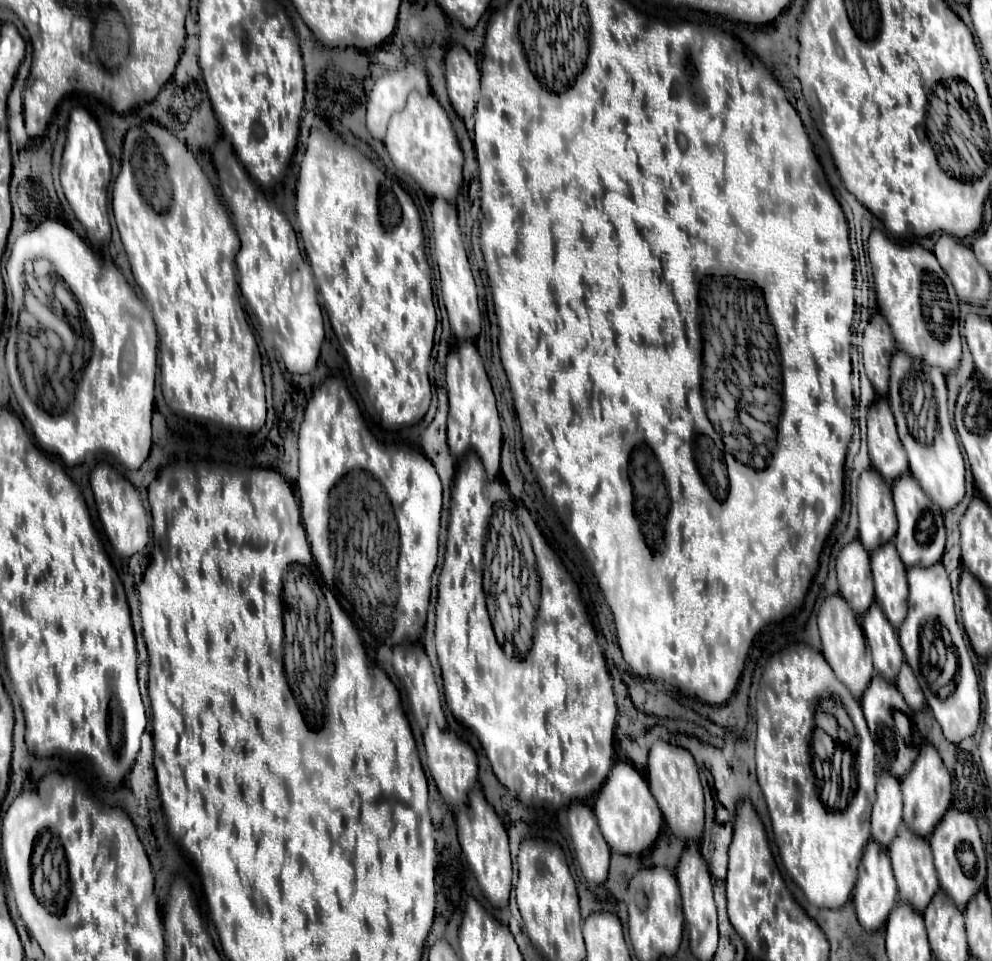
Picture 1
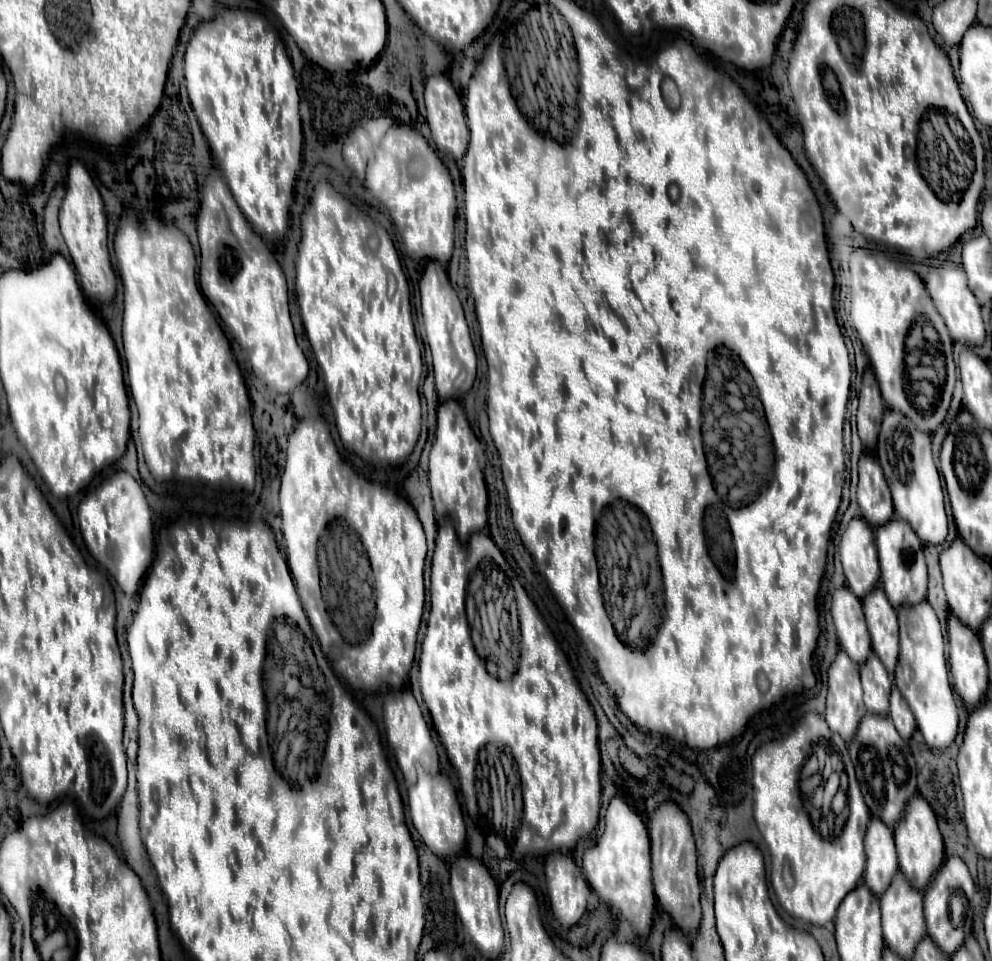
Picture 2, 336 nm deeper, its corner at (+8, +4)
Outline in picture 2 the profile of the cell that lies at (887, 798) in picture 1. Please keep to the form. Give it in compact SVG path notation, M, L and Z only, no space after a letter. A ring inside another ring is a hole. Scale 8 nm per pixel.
M871 817L867 835L865 835L865 853L867 867L863 881L875 895L881 895L897 871L897 851L894 842L894 830L889 825L881 825L877 817Z

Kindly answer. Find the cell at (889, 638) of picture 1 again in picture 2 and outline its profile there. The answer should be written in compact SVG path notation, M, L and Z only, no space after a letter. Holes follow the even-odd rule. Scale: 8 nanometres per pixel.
M871 653L861 665L861 683L865 691L865 707L871 713L887 715L889 713L889 691L893 687L893 681L889 679L887 669L883 667L881 659Z

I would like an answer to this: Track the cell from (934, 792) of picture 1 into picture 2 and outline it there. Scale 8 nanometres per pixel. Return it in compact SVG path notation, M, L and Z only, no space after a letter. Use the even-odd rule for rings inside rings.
M915 793L909 799L909 813L905 813L905 817L901 817L901 825L897 825L897 829L895 829L895 845L897 845L897 853L899 853L901 873L911 881L913 887L923 891L929 885L933 873L943 863L945 847L943 847L943 839L941 839L941 833L937 827L935 813L929 807L929 803L925 801L925 797L921 797L921 793Z

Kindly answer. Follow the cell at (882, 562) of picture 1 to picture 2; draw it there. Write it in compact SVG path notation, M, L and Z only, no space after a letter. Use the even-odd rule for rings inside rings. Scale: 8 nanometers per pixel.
M875 587L871 593L863 597L863 609L867 627L871 633L871 649L883 661L885 669L893 675L897 655L899 655L899 627L897 627L897 613L881 587Z

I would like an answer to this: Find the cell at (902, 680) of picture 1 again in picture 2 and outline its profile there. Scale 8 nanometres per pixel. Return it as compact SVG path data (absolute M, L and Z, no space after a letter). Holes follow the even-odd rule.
M897 687L891 689L891 709L889 709L889 717L893 719L897 731L901 733L903 739L909 739L915 731L915 717L909 709L909 705L905 705L905 699L901 697L901 693L897 693Z

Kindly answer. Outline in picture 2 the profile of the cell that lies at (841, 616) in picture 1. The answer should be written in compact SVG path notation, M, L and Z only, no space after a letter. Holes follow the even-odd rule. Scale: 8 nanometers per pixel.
M841 647L837 649L833 663L829 665L827 685L829 685L829 691L827 691L825 721L833 733L839 733L849 743L855 735L859 721L865 717L865 703L863 703L863 689L861 689L861 679L859 679L859 665L853 665L853 661L849 661L849 655Z

